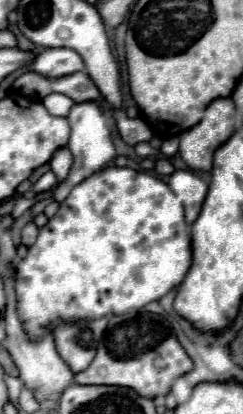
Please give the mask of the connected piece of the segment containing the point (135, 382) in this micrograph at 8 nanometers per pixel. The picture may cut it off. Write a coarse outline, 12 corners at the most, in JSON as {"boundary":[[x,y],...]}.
{"boundary":[[160,315],[108,321],[80,385],[120,385],[142,397],[192,371]]}

